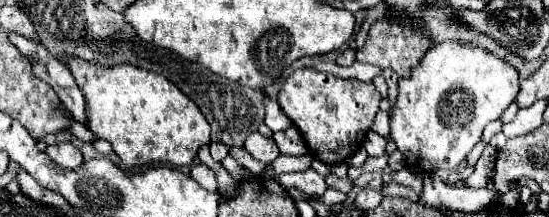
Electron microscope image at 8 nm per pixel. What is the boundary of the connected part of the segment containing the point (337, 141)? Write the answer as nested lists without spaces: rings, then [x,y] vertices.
[[[314,69],[294,71],[278,93],[278,105],[300,131],[308,151],[326,165],[346,163],[362,145],[380,105],[380,93],[372,83],[338,79]]]

